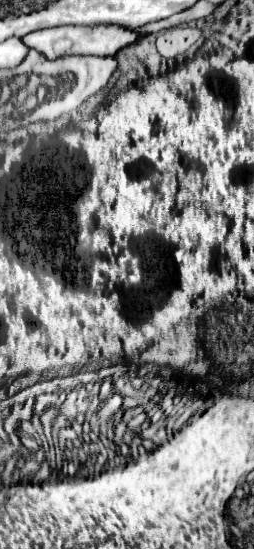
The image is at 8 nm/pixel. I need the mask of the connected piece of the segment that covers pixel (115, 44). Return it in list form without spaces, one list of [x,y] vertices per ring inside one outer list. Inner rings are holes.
[[[62,25],[62,27],[50,27],[50,29],[40,29],[32,31],[22,37],[24,45],[30,49],[36,49],[40,55],[46,59],[60,59],[68,55],[96,55],[96,57],[110,57],[124,45],[130,45],[138,39],[140,35],[132,29],[108,25],[108,27],[80,27],[80,25]]]

